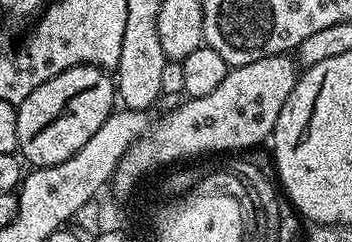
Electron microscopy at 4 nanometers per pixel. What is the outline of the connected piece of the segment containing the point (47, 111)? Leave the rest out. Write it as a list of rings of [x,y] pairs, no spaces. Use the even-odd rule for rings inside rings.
[[[88,65],[67,69],[30,91],[33,92],[26,99],[24,96],[17,107],[17,151],[34,168],[59,165],[79,153],[99,133],[118,102],[114,76],[106,68]]]

